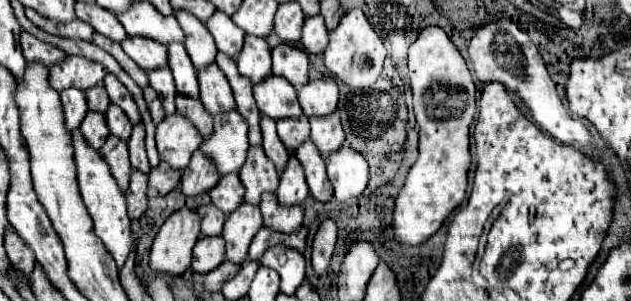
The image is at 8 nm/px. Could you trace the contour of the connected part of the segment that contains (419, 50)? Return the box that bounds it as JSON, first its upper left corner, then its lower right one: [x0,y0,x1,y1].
[394,26,476,244]

